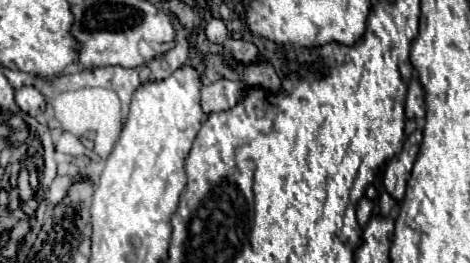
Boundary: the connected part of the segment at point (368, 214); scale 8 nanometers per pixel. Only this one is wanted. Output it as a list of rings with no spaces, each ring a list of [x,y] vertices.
[[[363,197],[358,203],[356,216],[358,223],[362,229],[365,228],[366,224],[372,217],[373,208],[374,208],[374,203],[366,197]]]

